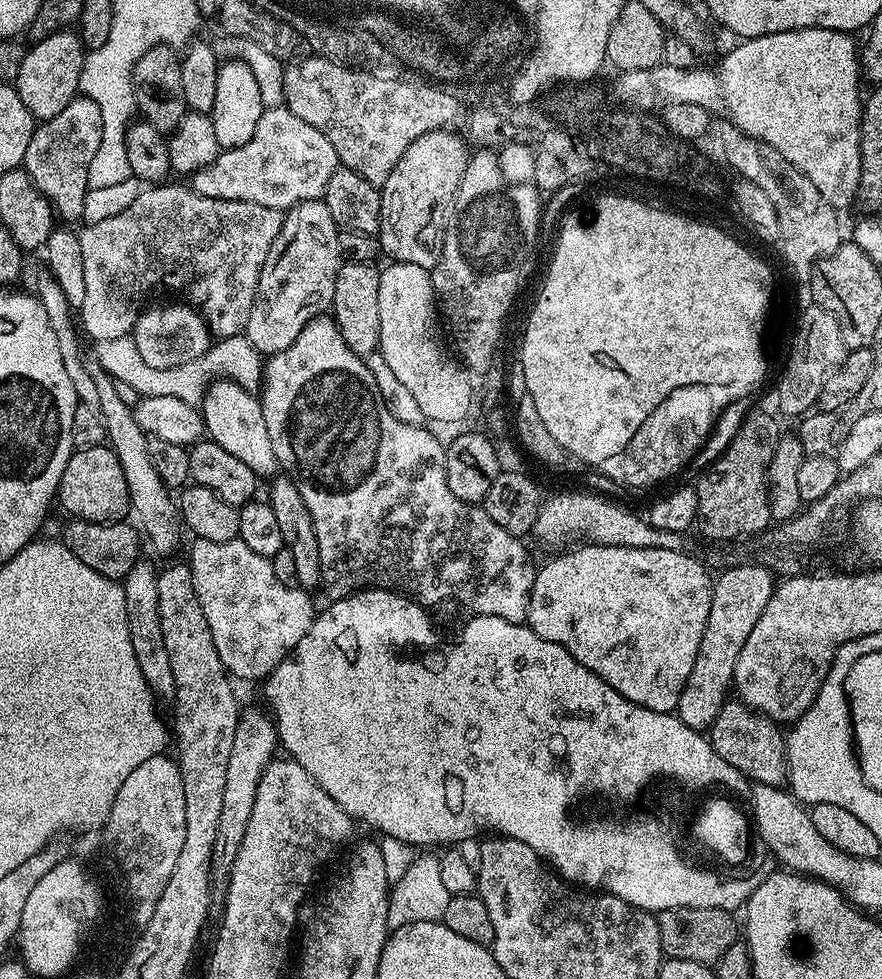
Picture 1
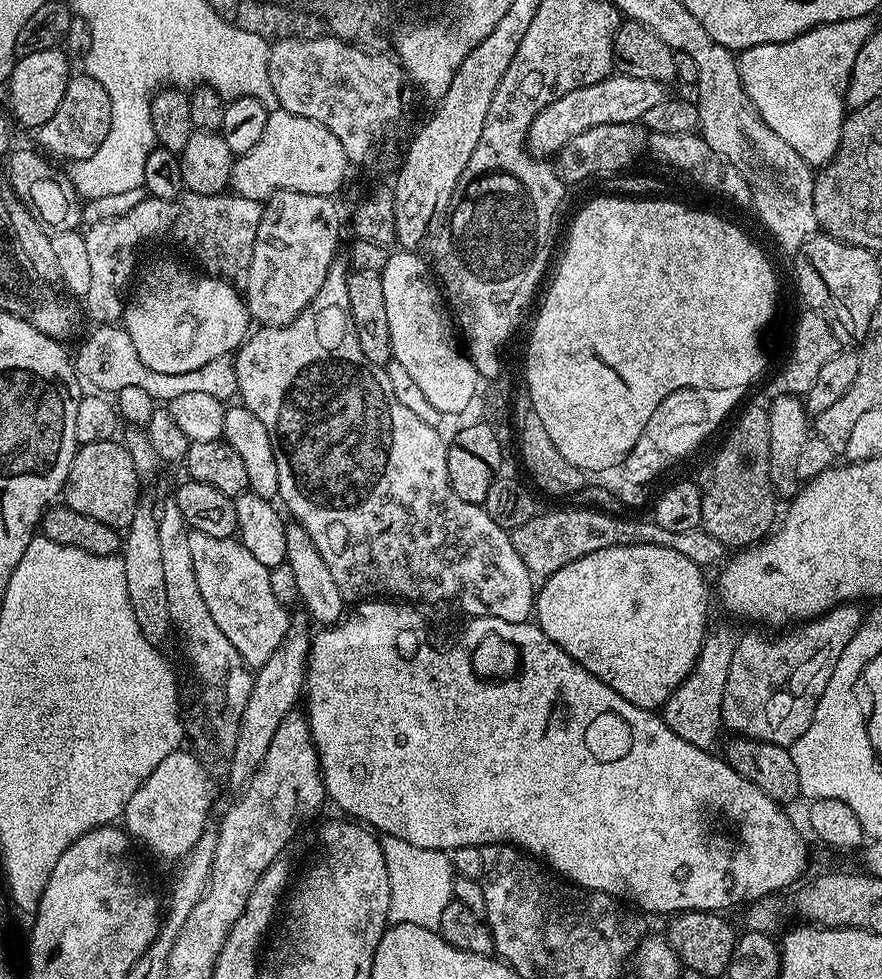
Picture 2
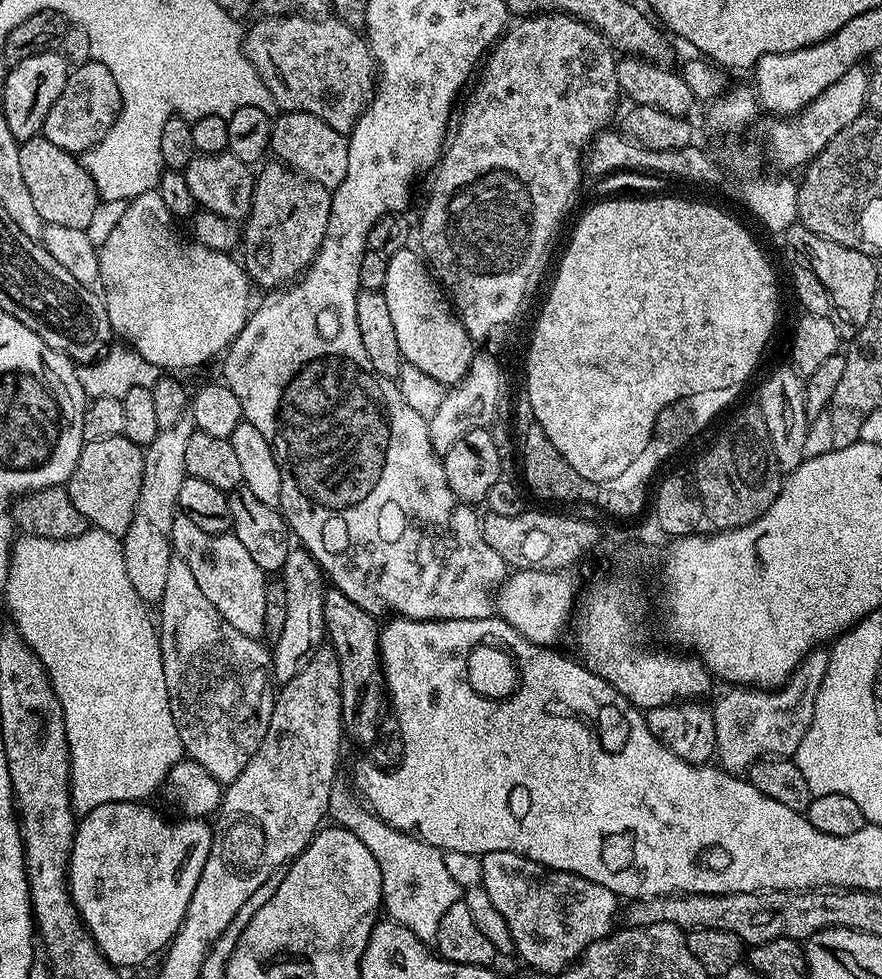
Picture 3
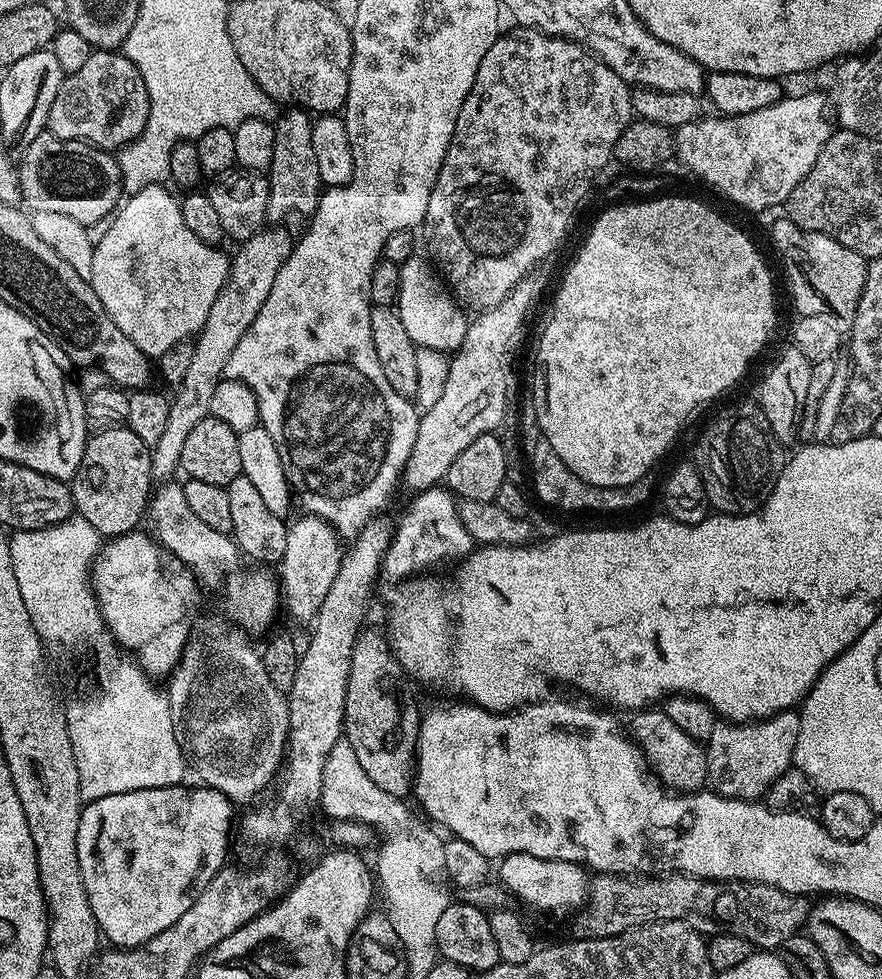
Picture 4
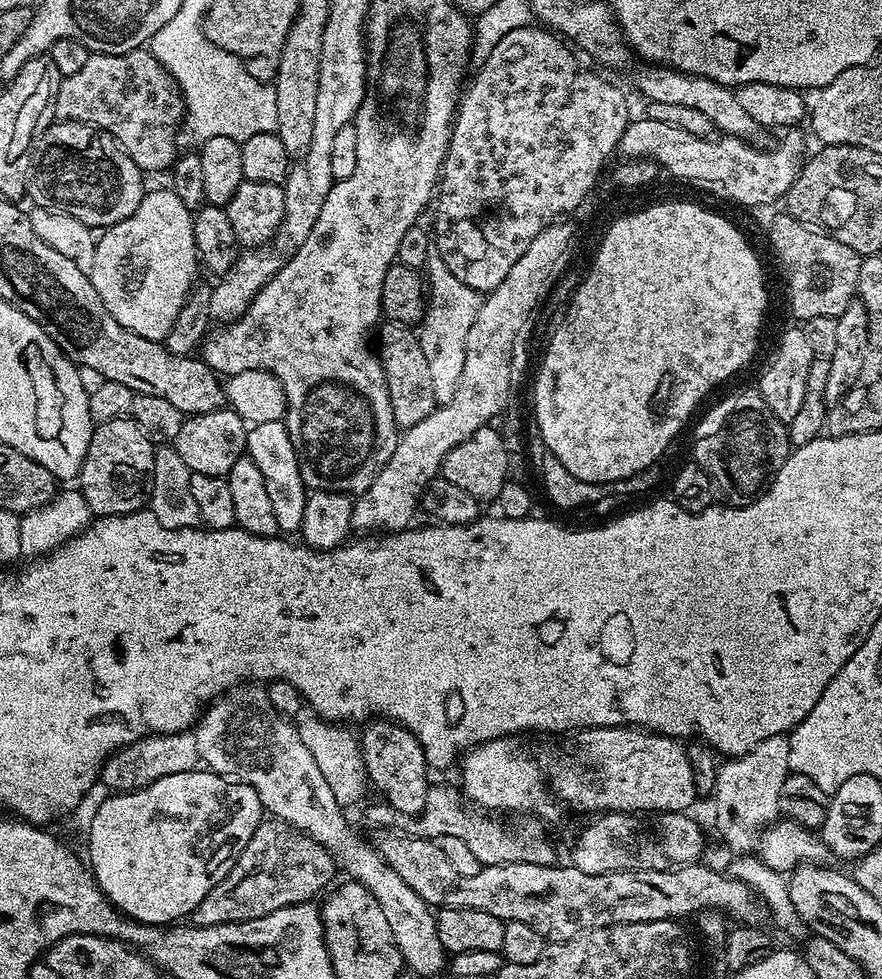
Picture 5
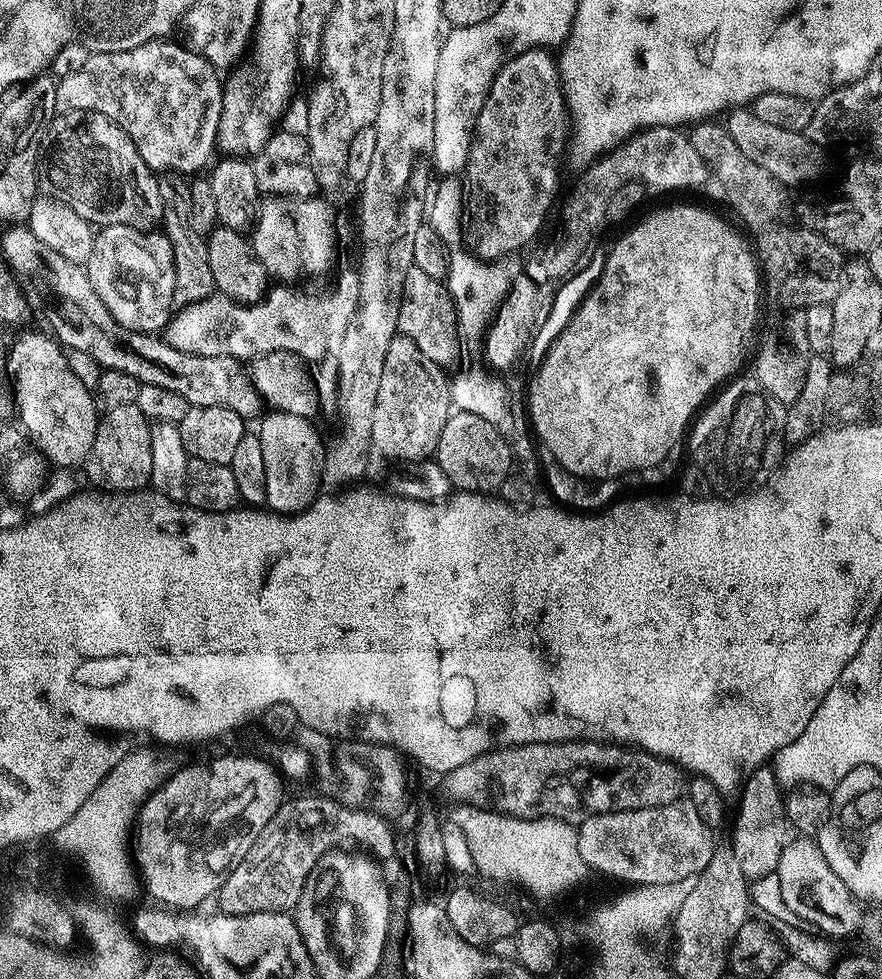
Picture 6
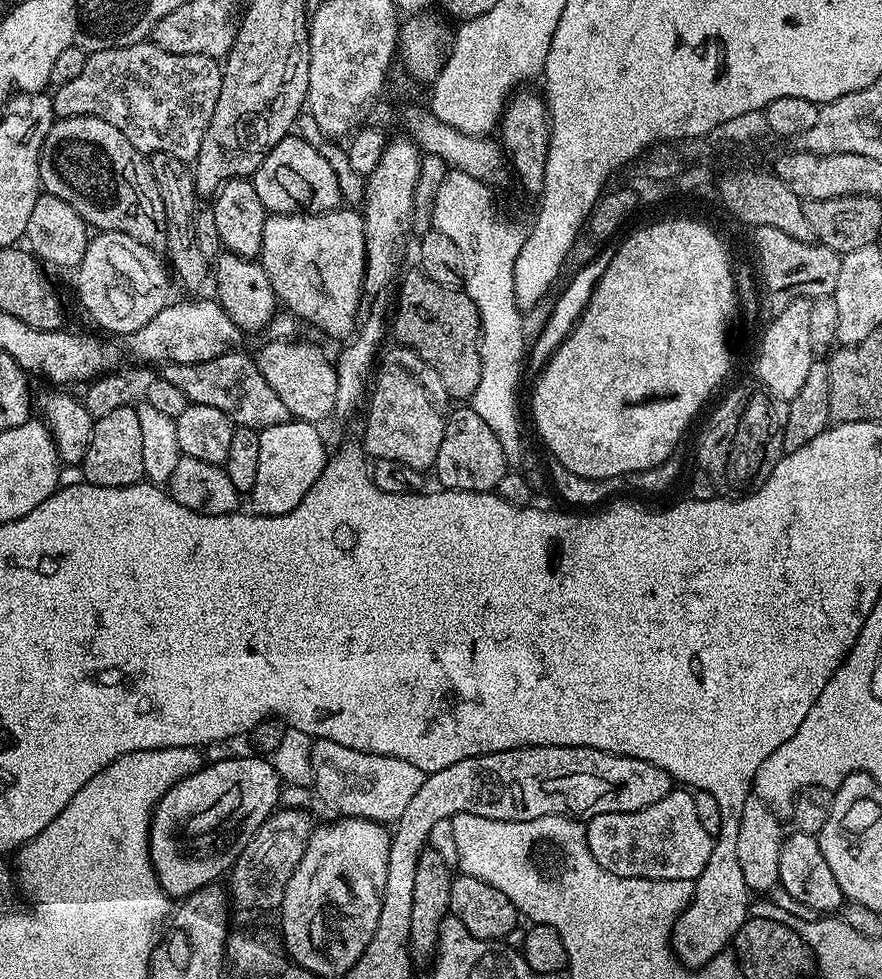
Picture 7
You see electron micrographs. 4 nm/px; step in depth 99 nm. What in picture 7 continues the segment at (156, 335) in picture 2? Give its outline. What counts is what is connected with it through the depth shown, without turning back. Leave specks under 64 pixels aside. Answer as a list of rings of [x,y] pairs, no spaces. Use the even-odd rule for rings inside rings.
[[[97,231],[89,239],[86,254],[74,276],[80,304],[88,311],[89,318],[98,327],[117,332],[120,338],[127,338],[134,330],[142,330],[142,326],[170,302],[170,272],[161,253],[130,238],[130,234]]]

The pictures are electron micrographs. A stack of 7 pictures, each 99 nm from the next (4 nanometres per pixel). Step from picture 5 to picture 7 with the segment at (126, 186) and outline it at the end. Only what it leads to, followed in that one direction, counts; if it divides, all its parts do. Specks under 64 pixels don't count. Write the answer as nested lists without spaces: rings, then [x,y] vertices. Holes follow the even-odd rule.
[[[65,116],[53,123],[40,151],[40,187],[47,195],[62,198],[62,202],[70,202],[84,223],[93,229],[130,234],[130,238],[157,250],[167,245],[166,214],[145,153],[137,150],[126,134],[118,130],[118,126],[110,126],[110,122],[102,118]]]

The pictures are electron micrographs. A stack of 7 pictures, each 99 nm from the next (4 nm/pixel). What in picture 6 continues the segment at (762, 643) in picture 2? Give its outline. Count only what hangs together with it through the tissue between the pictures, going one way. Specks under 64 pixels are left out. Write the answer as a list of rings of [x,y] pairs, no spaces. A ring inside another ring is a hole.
[[[765,766],[750,774],[738,793],[738,799],[740,805],[736,808],[736,821],[730,833],[734,854],[748,878],[775,873],[778,858],[782,858],[782,850],[790,836],[790,825],[784,814],[782,786],[776,781],[771,767]]]

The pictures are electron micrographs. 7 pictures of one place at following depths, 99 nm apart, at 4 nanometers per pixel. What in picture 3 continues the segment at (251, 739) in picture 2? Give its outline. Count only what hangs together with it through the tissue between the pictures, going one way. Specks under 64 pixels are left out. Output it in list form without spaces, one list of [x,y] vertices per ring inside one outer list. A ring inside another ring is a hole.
[[[305,550],[289,551],[282,569],[282,581],[286,590],[286,624],[280,637],[275,639],[271,649],[272,663],[270,671],[277,681],[283,682],[294,678],[314,658],[314,654],[326,640],[324,626],[324,594],[326,576],[315,557]]]

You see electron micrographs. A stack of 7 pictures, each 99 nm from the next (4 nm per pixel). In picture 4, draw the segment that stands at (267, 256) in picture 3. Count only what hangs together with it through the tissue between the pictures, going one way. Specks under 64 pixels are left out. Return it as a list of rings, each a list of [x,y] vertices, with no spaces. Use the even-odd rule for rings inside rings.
[[[299,106],[289,112],[281,111],[274,120],[274,154],[266,170],[268,178],[267,219],[284,222],[287,216],[311,217],[322,195],[322,181],[318,174],[318,158],[314,158],[313,121]]]

